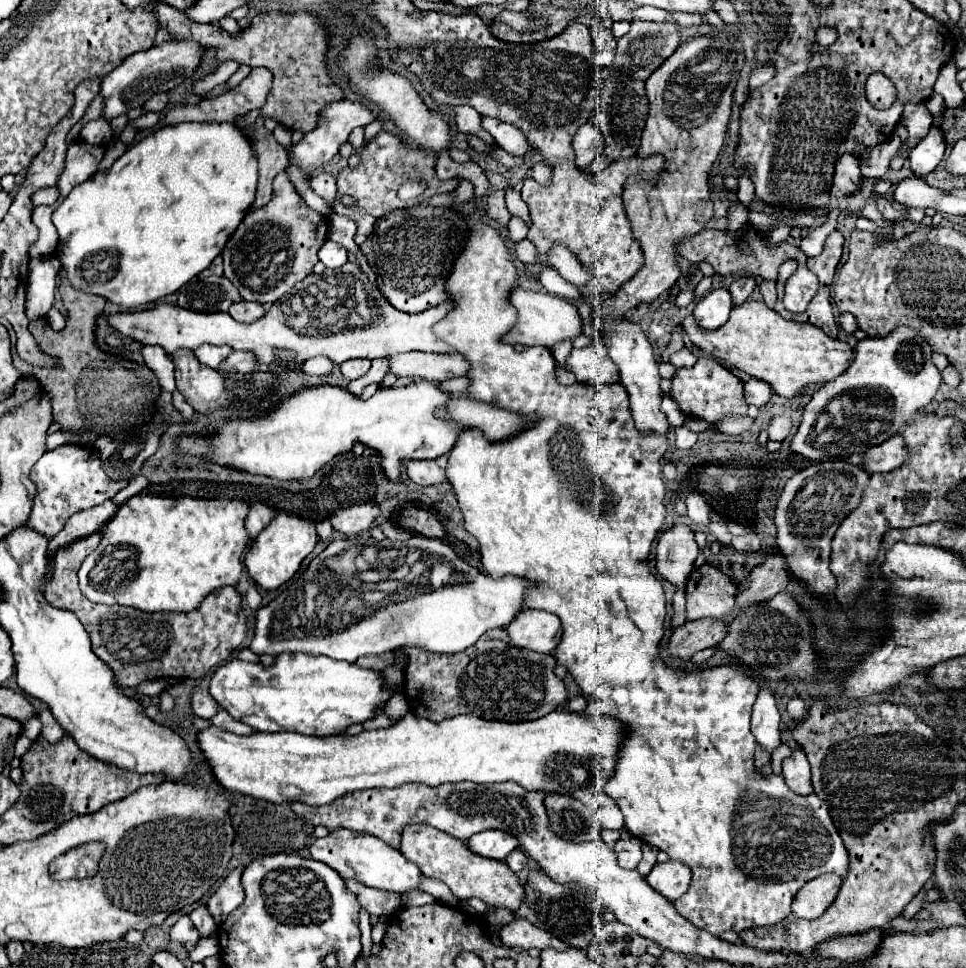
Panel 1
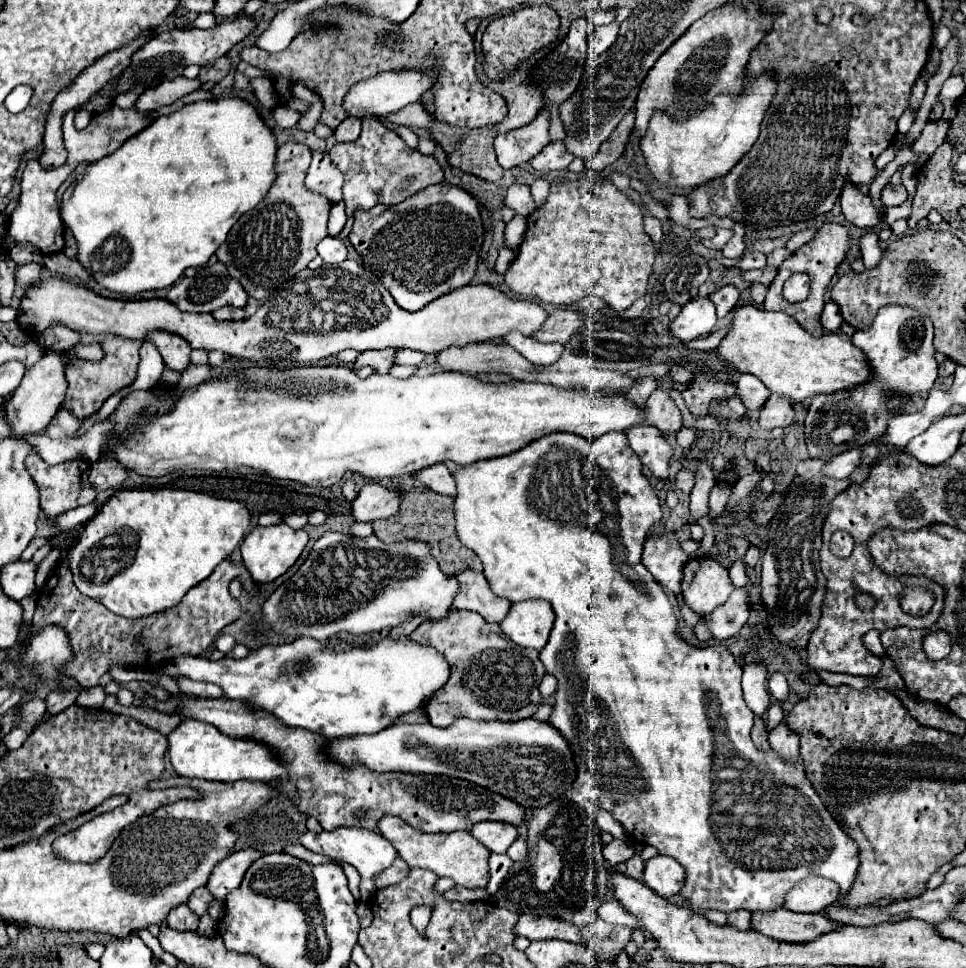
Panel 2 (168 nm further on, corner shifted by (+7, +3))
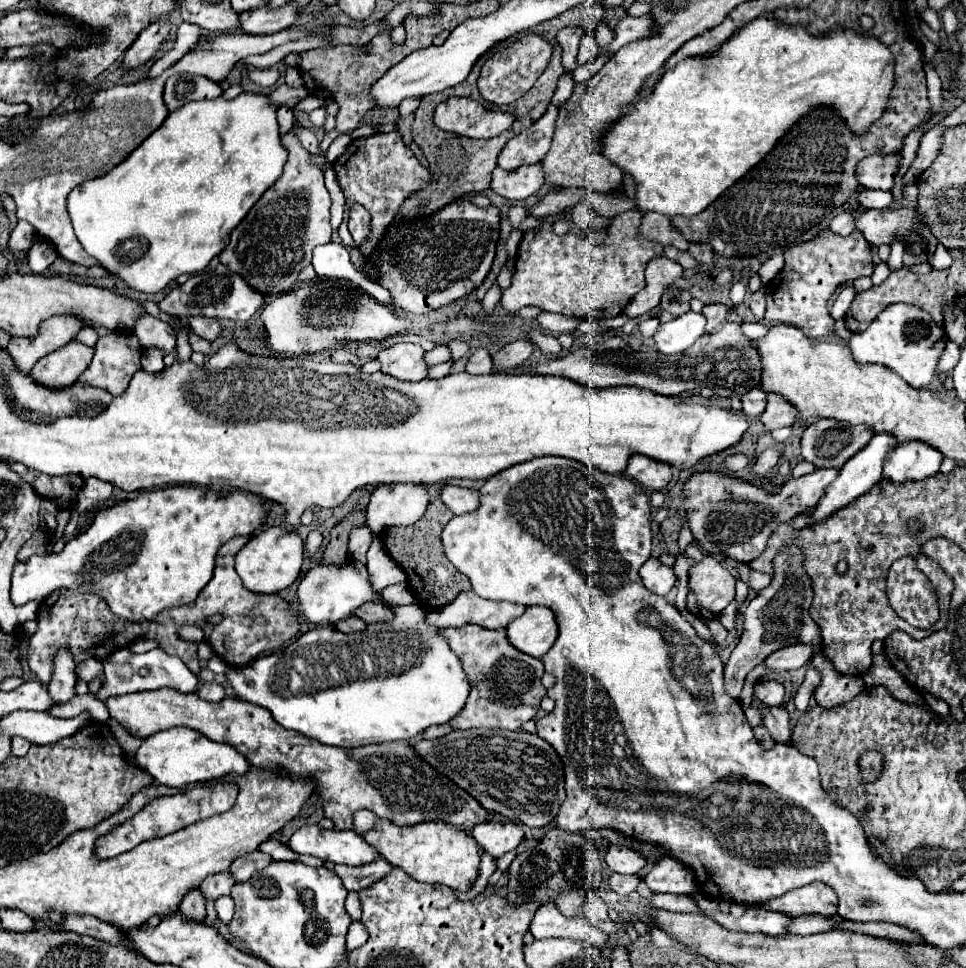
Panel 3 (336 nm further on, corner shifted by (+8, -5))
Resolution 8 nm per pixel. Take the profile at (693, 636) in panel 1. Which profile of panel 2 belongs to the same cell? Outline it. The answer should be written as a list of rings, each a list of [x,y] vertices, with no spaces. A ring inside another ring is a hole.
[[[735,588],[729,600],[707,616],[707,626],[713,632],[713,638],[727,640],[741,630],[741,624],[747,622],[751,608],[751,596],[747,588]]]

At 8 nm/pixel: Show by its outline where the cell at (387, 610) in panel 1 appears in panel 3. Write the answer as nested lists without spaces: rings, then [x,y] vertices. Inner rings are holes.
[[[350,560],[344,566],[318,564],[318,566],[310,568],[298,584],[296,602],[298,602],[298,614],[308,624],[332,626],[334,628],[340,620],[356,616],[356,610],[360,606],[364,606],[366,602],[380,602],[380,604],[386,604],[386,606],[406,606],[406,604],[412,604],[414,598],[412,598],[412,592],[410,592],[406,582],[392,584],[392,586],[386,586],[384,590],[376,592],[372,588],[370,574],[368,574],[366,566],[358,560]]]

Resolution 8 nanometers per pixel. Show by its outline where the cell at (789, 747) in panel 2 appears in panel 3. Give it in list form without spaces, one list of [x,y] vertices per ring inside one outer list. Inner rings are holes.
[[[764,708],[762,716],[764,716],[762,722],[768,728],[770,736],[774,738],[774,742],[776,744],[790,744],[792,730],[790,730],[788,712],[784,708]]]

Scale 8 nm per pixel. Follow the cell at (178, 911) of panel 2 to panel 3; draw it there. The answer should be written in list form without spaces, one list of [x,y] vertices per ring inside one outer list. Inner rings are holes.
[[[198,888],[194,892],[188,892],[188,896],[182,900],[178,912],[182,912],[180,916],[184,918],[184,922],[202,924],[202,920],[206,916],[206,902],[202,900],[202,894],[198,892]]]

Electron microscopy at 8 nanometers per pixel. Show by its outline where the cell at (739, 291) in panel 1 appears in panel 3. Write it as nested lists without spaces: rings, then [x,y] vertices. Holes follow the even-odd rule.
[[[708,304],[702,308],[702,314],[706,316],[708,324],[706,324],[706,332],[714,332],[718,326],[722,326],[726,322],[728,316],[728,306],[724,304]]]

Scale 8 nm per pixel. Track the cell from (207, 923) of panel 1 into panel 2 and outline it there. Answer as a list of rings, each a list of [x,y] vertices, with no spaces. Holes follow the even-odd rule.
[[[203,886],[203,888],[197,888],[197,890],[189,896],[187,906],[189,906],[197,916],[203,916],[203,914],[207,914],[207,908],[209,908],[211,902],[213,902],[213,896],[211,896],[211,892],[207,892],[207,886]]]

